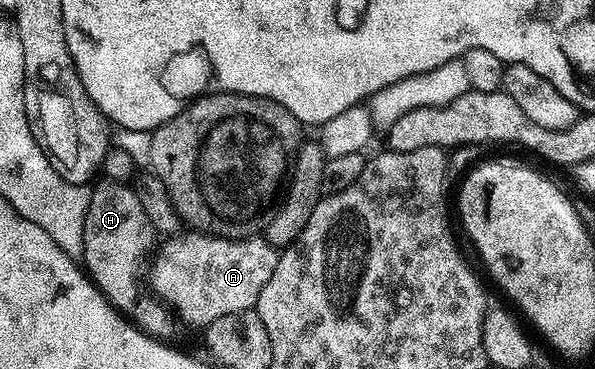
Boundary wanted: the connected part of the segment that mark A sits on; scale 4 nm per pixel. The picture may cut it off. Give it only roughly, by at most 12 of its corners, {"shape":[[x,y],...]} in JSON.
{"shape":[[185,230],[157,293],[191,324],[256,309],[277,265],[261,234]]}

